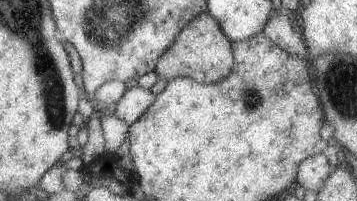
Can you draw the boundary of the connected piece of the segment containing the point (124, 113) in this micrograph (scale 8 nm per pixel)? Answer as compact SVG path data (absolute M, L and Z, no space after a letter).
M137 85L127 90L127 93L118 101L115 115L132 126L139 121L143 114L155 103L156 95L151 90Z

